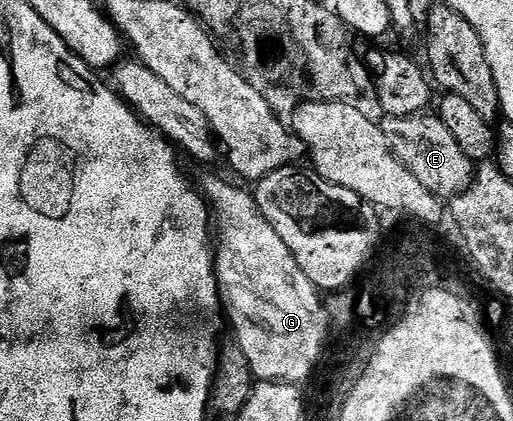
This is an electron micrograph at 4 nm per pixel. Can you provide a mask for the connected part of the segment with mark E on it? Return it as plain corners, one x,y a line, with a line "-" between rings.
421,112
411,114
408,118
385,117
384,122
379,123
379,128
396,159
414,174
422,188
441,200
451,200
471,182
474,163
466,156
466,152
462,152
462,148
458,148
458,140
454,140
450,128
442,124
440,117
432,115
431,118
430,115
431,113

